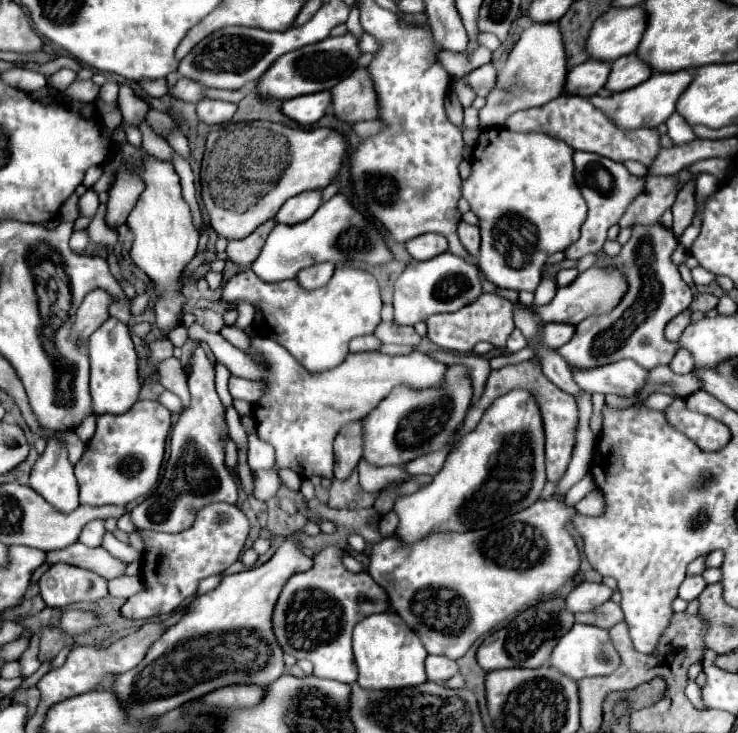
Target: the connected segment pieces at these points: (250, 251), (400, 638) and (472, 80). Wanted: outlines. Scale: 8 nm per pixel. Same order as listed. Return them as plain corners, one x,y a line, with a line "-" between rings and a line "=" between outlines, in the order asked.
268,219
252,235
238,239
238,241
230,241
226,247
228,259
236,265
244,265
244,267
252,265
254,259
260,255
260,249
262,249
262,245
264,245
264,241
274,225
276,225
276,219
=
386,611
382,615
370,615
354,627
354,659
358,667
360,687
368,689
396,689
414,687
427,679
424,659
426,651
416,637
416,633
406,627
406,623
394,613
=
492,63
482,65
468,73
468,85
474,89
478,97
486,97
488,91
492,91
492,85
496,83
496,67

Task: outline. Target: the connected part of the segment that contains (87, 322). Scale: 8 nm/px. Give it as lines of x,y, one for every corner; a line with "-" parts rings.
96,289
96,291
90,291
80,309
78,309
78,315
76,315
76,323
74,323
74,335
86,343
88,337
110,317
108,313
108,307
112,305
114,297
110,293
106,293
104,289

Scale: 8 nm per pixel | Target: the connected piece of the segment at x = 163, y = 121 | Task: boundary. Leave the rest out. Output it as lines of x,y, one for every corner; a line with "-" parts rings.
150,109
150,111
148,111
148,115
146,115
146,123
148,123
150,129
152,129
158,137
162,137
162,139
166,139
166,137
172,133
174,125
176,125
166,113
156,111
156,109

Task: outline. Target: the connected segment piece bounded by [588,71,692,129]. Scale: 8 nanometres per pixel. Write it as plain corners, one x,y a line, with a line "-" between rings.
676,71
676,75
660,75
654,73
648,81
616,93
612,97
598,97
592,95
588,97
588,101
592,105
596,105
598,109
602,109
618,127
622,129
640,129
640,127
658,127
660,123
664,123
676,109
676,101
678,97
686,91
686,87
692,83
692,73
688,71

